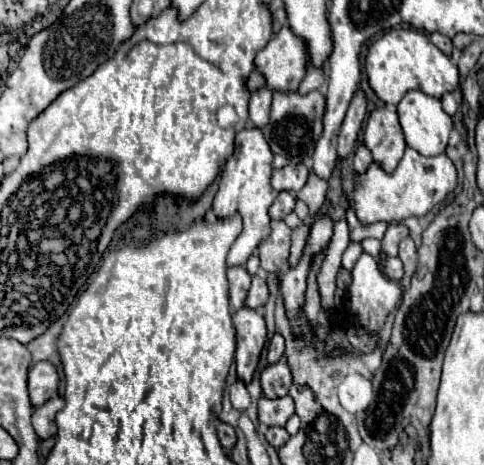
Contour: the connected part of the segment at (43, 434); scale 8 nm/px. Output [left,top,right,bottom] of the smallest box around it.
[33,397,65,439]

